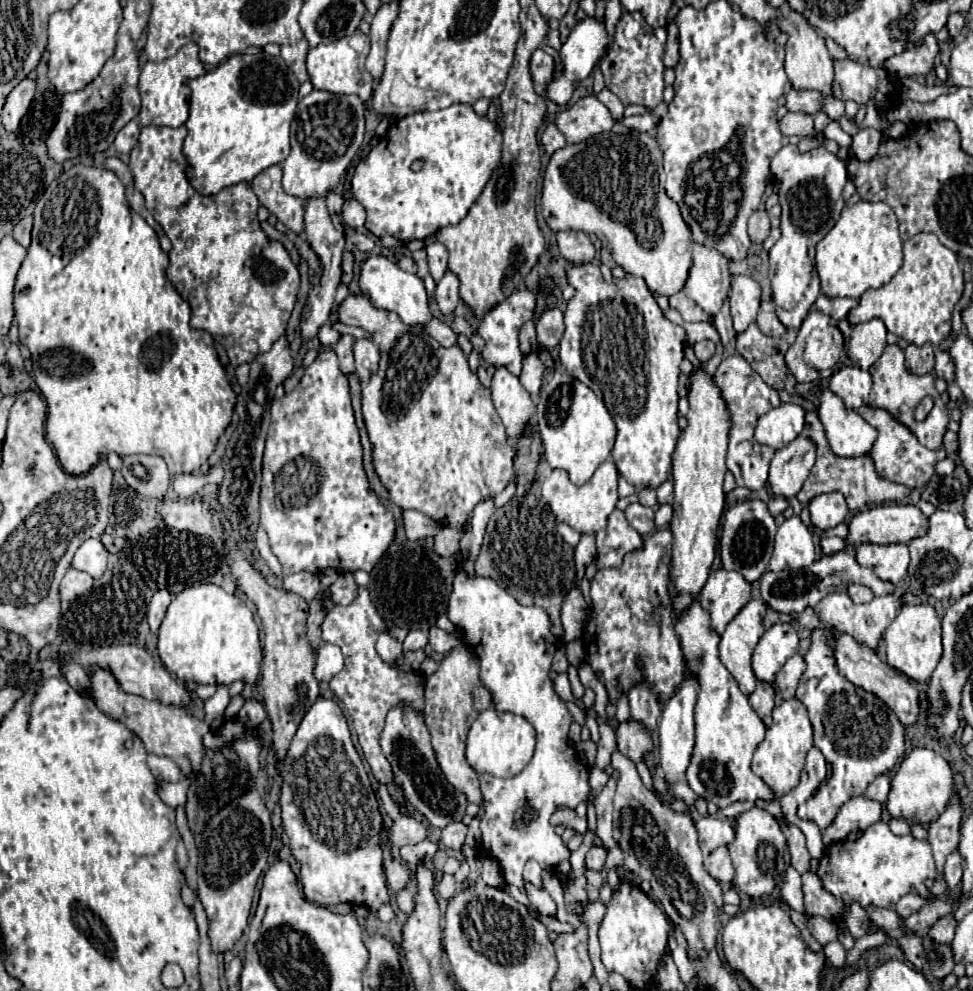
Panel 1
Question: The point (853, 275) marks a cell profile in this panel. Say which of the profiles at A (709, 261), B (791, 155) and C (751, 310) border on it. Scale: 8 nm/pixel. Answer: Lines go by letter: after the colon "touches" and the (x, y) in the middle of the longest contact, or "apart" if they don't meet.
A: apart
B: touches (816, 272)
C: apart

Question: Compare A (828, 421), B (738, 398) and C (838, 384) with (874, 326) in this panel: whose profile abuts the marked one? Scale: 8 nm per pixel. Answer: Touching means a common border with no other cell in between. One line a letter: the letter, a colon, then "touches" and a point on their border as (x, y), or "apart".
A: apart
B: apart
C: touches (860, 368)

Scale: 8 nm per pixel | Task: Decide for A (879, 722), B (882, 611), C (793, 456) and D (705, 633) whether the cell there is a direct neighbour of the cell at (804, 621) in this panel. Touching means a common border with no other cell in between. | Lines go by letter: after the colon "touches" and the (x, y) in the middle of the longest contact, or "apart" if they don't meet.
A: touches (810, 638)
B: touches (817, 616)
C: apart
D: apart

